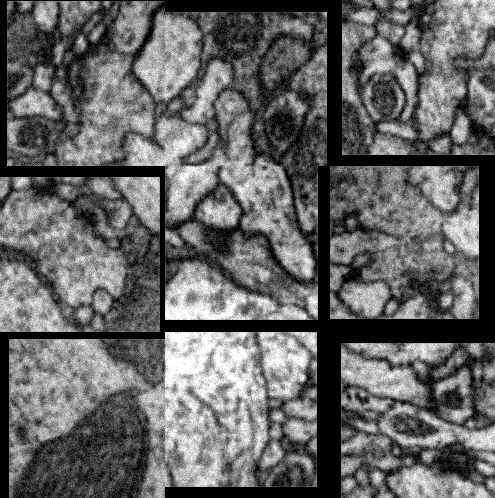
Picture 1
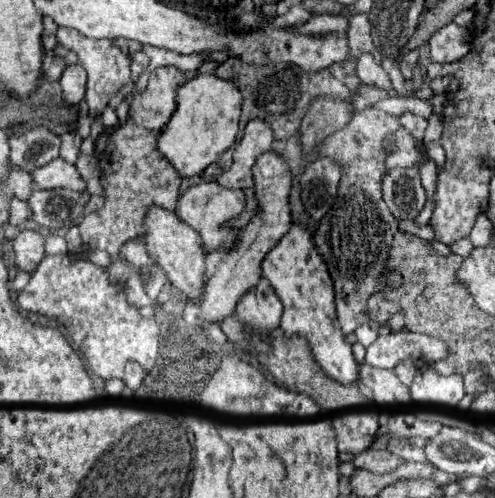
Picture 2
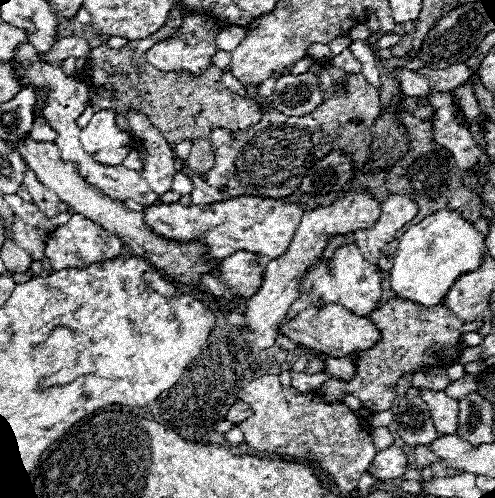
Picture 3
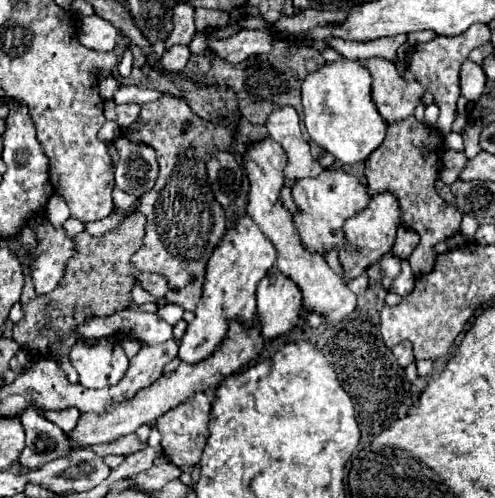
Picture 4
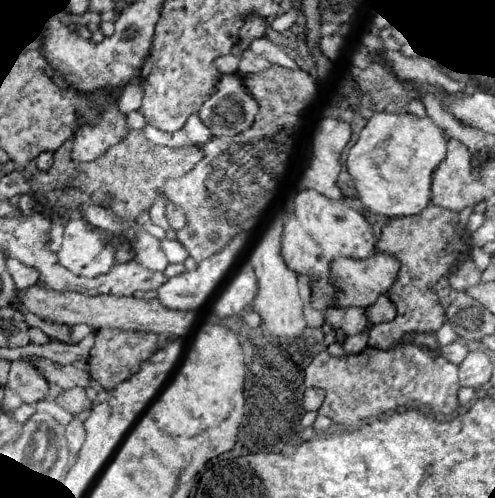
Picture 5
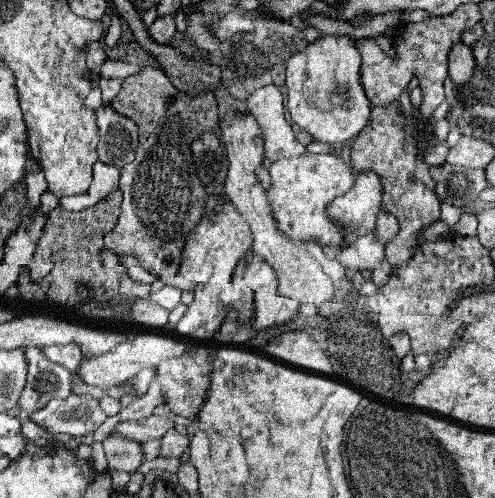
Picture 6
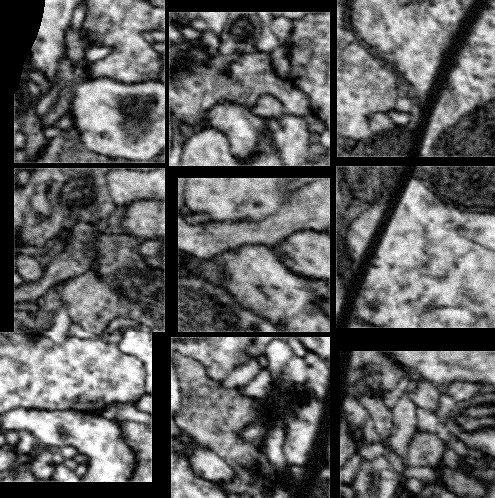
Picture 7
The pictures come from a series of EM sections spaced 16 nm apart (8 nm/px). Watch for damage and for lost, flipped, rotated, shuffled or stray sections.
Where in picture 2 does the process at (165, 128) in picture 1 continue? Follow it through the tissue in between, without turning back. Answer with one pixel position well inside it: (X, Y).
(205, 207)

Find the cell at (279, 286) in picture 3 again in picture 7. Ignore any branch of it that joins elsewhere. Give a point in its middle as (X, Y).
(315, 207)

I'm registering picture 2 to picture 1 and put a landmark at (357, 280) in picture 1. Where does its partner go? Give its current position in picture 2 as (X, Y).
(430, 375)

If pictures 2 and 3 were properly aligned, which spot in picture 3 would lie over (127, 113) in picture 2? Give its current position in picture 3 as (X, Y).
(472, 321)

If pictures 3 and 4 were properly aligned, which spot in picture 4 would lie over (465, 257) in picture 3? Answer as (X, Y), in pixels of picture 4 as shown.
(354, 85)

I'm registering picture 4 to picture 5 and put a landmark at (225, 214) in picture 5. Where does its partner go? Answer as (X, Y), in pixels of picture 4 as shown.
(189, 255)

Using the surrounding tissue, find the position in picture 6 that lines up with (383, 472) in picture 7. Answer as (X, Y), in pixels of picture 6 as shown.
(91, 420)

